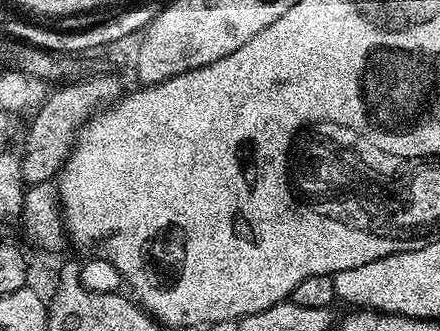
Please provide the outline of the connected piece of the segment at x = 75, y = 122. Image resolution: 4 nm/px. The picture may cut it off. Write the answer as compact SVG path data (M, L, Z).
M107 72L79 79L77 82L61 85L55 89L56 92L51 91L47 95L31 117L33 120L24 140L24 148L20 151L25 185L36 186L55 179L73 149L74 139L83 123L91 121L98 110L107 109L120 99L124 87L112 74Z

